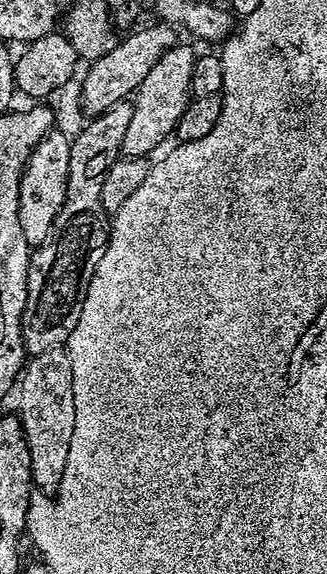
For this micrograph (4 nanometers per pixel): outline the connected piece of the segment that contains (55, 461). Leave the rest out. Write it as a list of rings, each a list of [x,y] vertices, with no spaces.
[[[55,347],[54,349],[46,349],[46,353],[38,353],[31,356],[24,364],[24,370],[18,380],[18,391],[20,387],[20,408],[18,414],[20,416],[20,424],[24,427],[26,433],[26,443],[30,449],[30,469],[32,470],[32,481],[37,488],[55,489],[60,486],[62,481],[62,473],[66,473],[66,456],[70,453],[70,437],[74,437],[74,389],[72,388],[72,362],[64,347]]]

